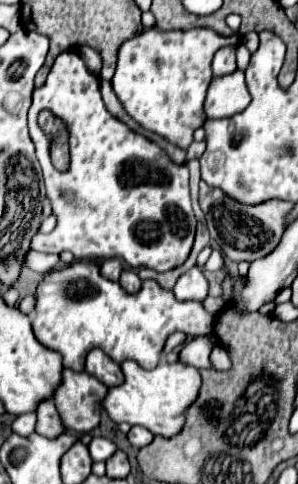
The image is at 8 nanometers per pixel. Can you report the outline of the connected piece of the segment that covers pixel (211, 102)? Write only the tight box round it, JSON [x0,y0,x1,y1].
[206,69,251,119]

